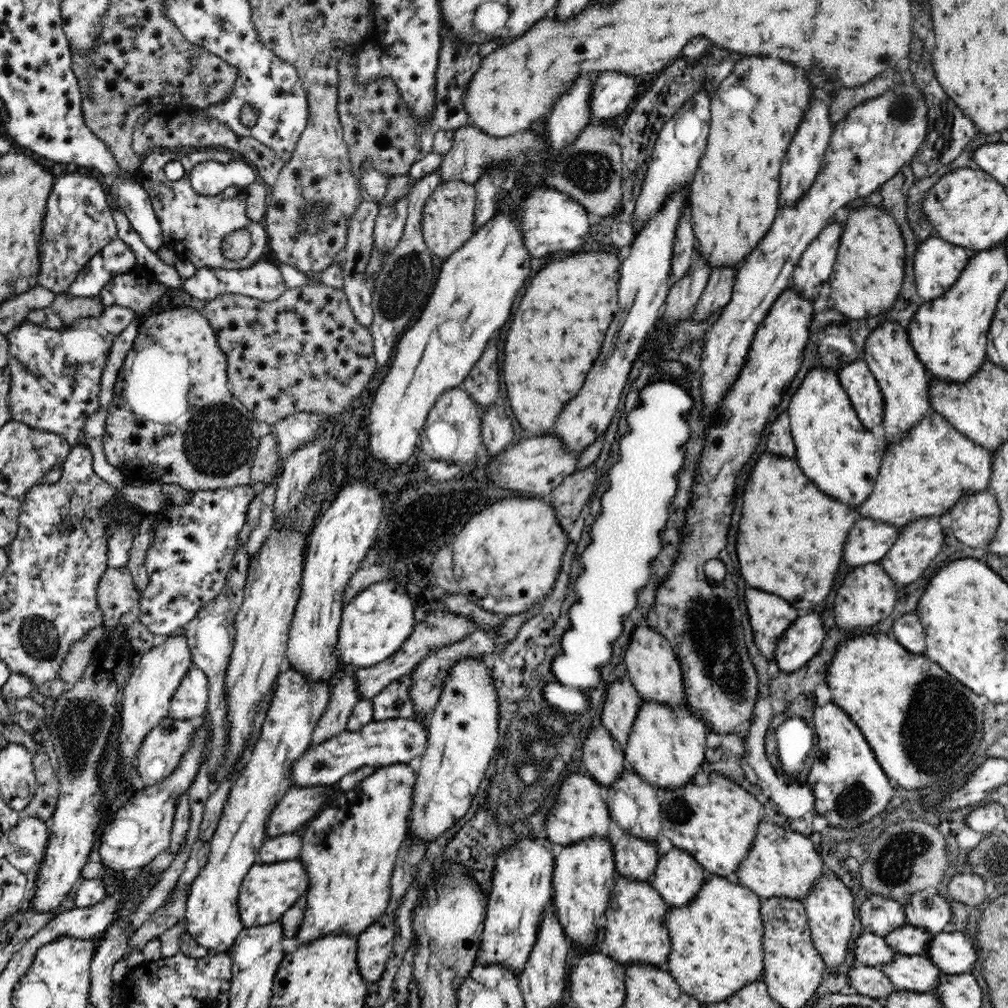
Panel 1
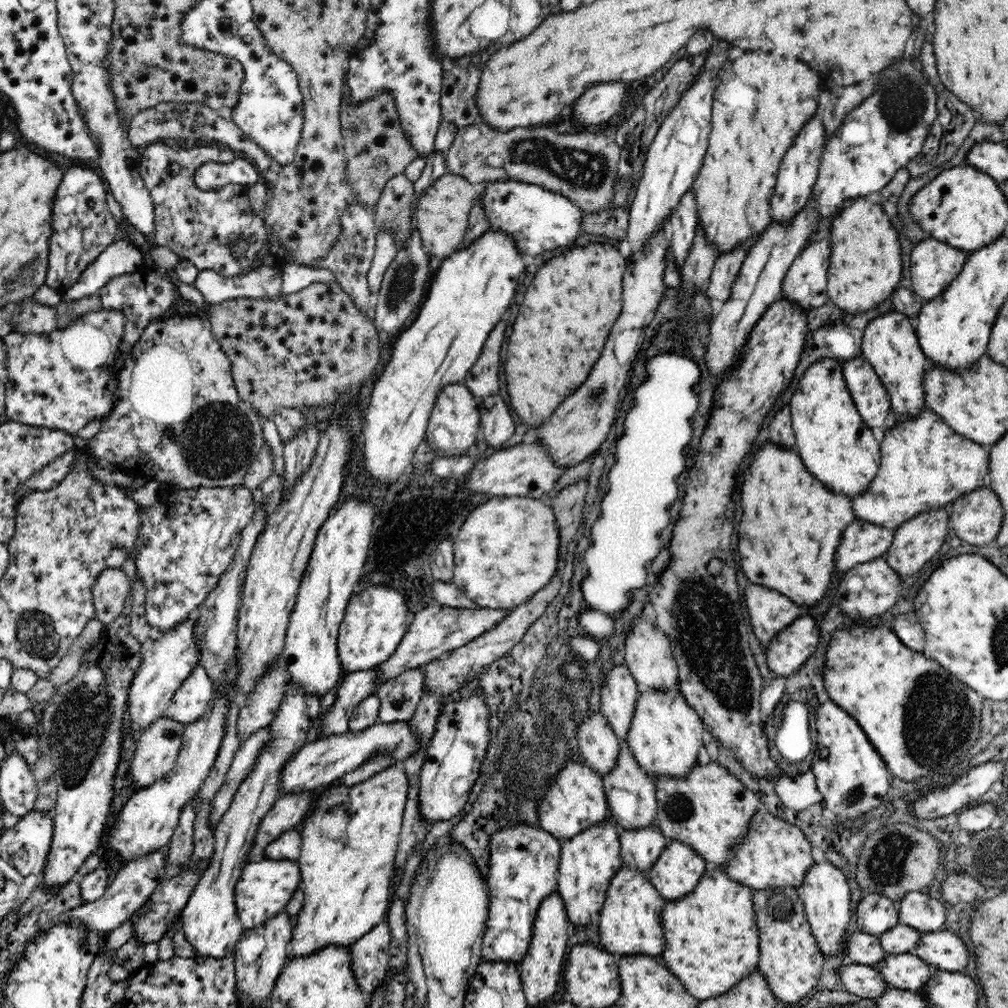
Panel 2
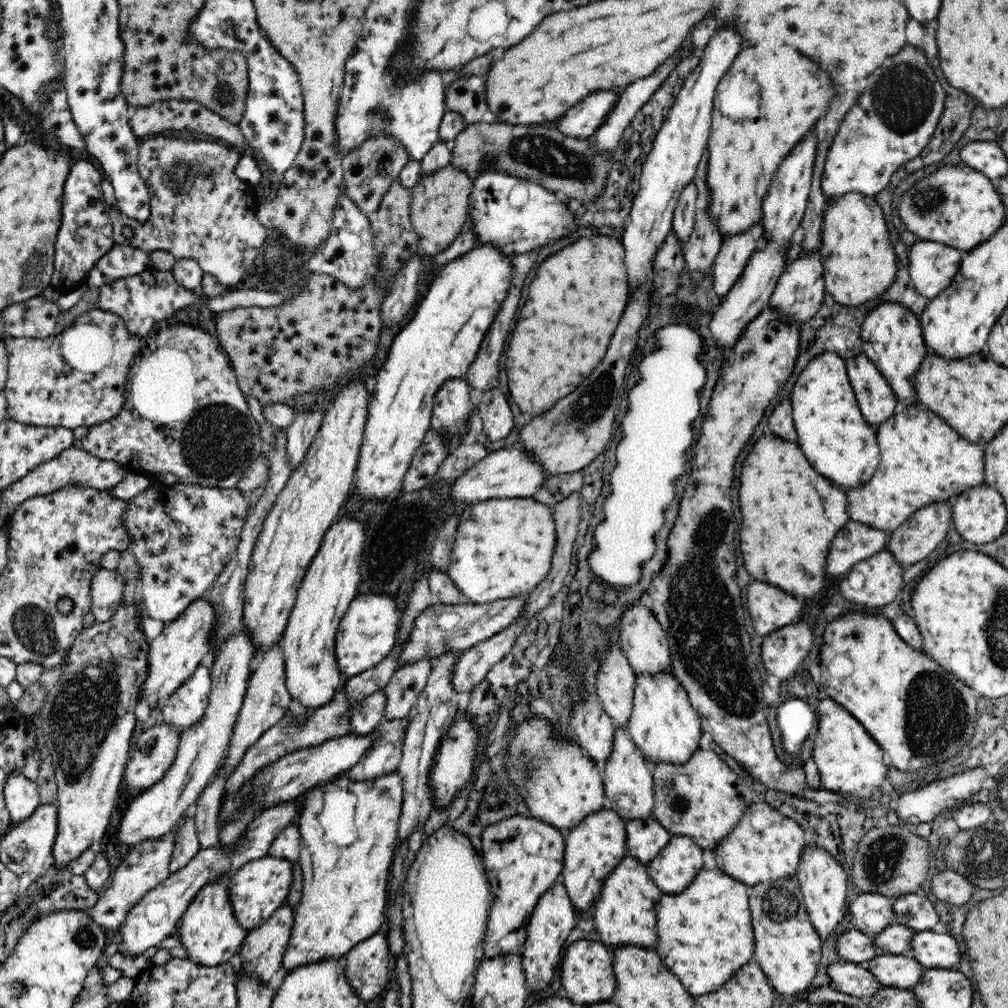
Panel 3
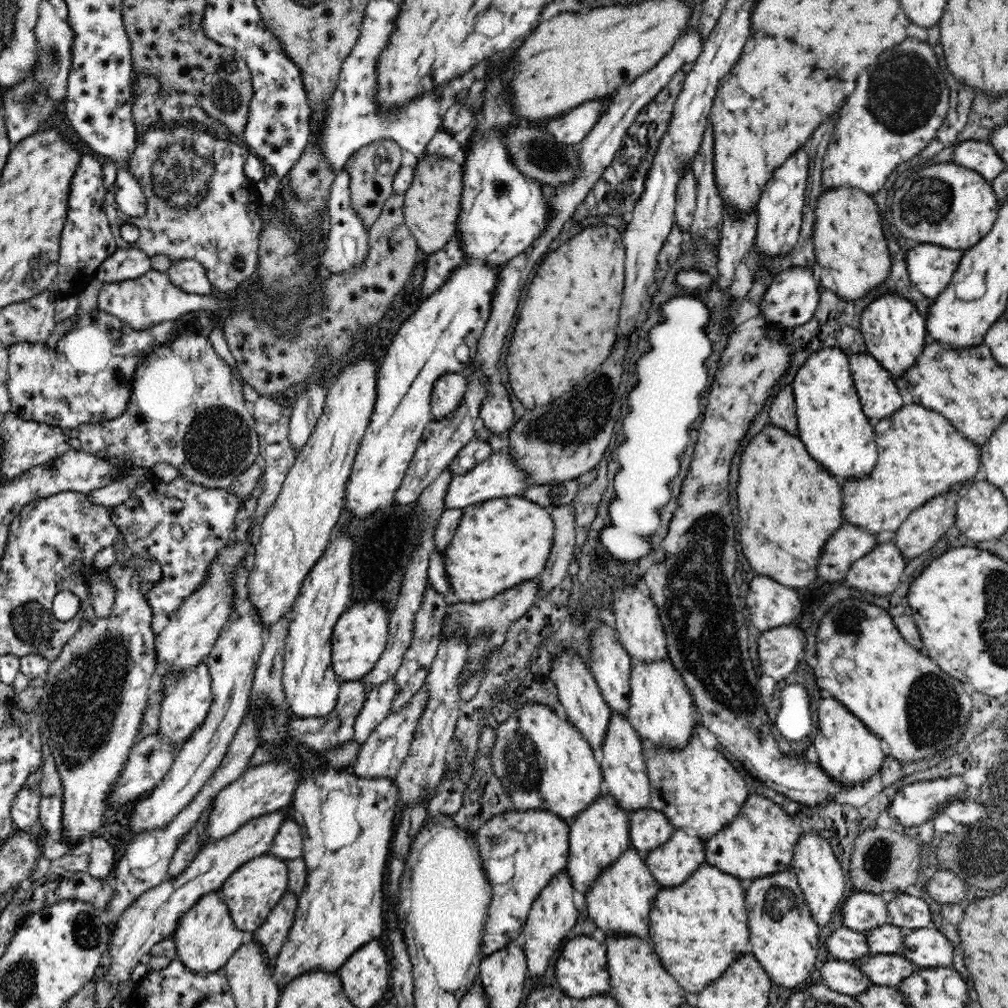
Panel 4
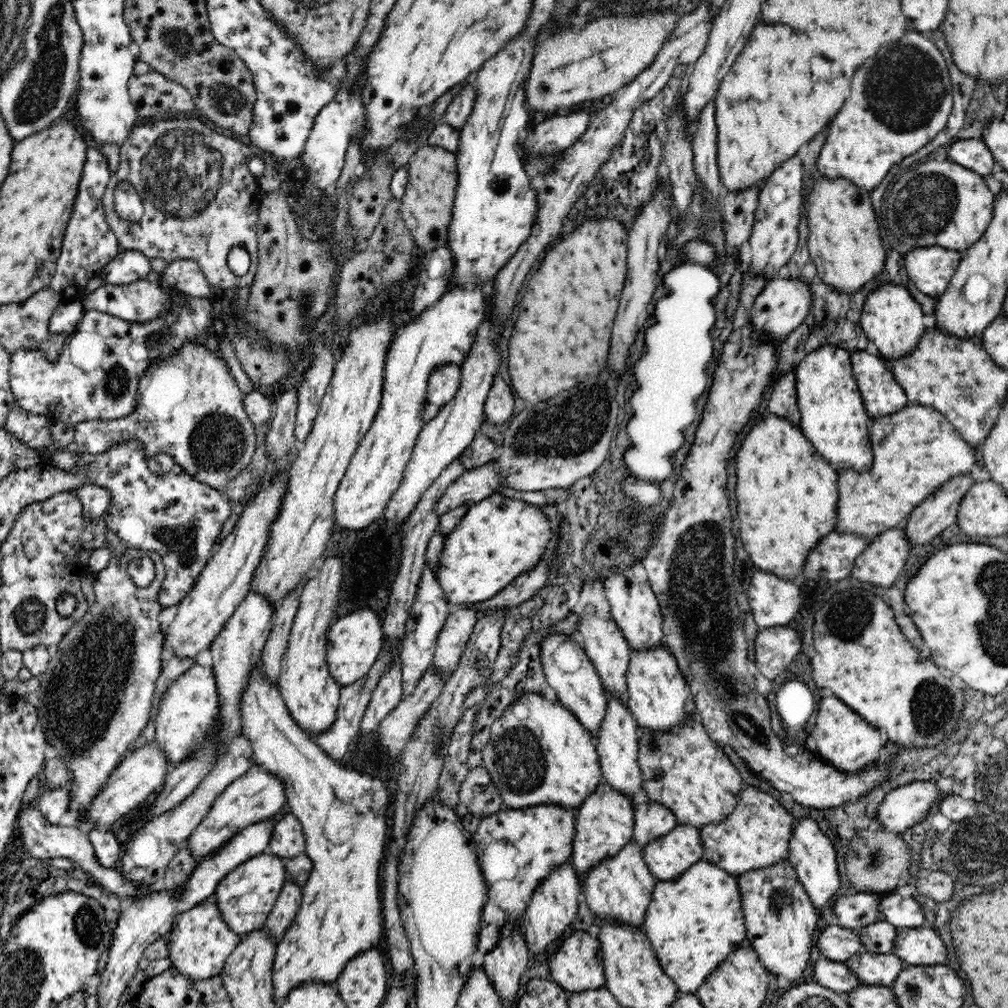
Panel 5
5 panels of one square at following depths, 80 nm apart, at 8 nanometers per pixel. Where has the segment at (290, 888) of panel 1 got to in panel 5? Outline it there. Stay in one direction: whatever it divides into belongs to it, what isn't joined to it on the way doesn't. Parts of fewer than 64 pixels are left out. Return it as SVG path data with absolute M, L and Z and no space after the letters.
M268 852L247 860L231 870L215 888L218 909L233 932L252 933L264 928L268 914L273 910L280 891L287 880L287 871L281 857Z

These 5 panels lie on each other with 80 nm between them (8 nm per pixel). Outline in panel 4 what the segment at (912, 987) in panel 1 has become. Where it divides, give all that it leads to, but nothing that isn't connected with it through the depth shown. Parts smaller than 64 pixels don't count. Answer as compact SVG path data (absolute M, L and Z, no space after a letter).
M870 954L862 960L854 961L853 964L864 971L874 985L895 989L903 983L903 980L921 969L902 954Z

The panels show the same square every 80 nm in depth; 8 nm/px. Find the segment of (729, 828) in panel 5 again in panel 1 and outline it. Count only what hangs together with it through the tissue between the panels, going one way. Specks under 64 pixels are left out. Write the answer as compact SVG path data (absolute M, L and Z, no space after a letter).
M762 819L751 851L737 870L735 881L748 887L761 900L798 900L804 902L810 896L815 882L824 875L821 853L816 852L812 841L798 833L796 827L780 827Z

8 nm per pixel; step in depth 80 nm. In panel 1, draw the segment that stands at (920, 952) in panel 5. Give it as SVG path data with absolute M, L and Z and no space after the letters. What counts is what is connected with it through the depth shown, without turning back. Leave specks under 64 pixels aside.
M948 929L931 936L926 952L922 952L943 974L970 972L978 962L978 950L964 931Z

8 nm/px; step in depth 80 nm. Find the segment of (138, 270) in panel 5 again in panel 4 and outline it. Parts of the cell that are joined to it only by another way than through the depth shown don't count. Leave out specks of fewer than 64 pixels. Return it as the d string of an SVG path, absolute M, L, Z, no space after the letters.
M117 247L96 272L96 278L103 282L114 283L138 278L151 269L151 257L141 248L124 249Z

